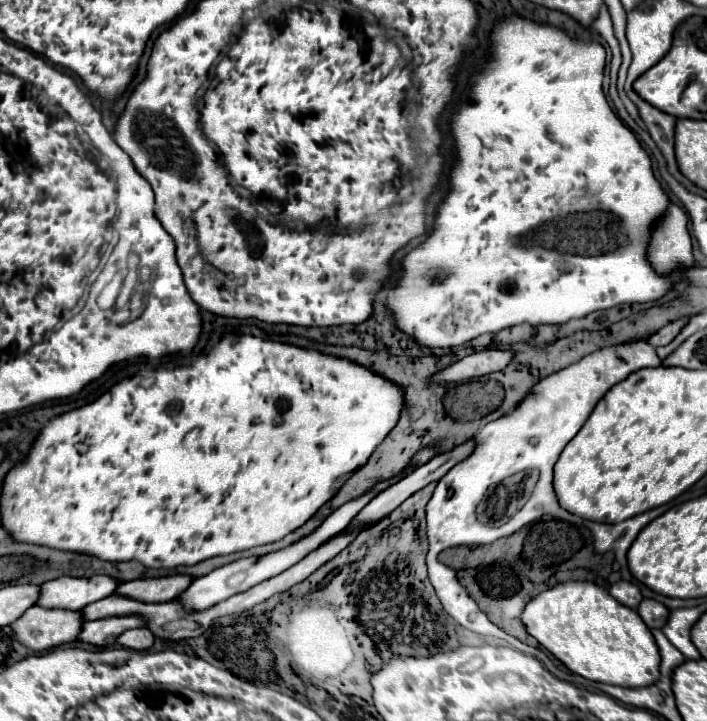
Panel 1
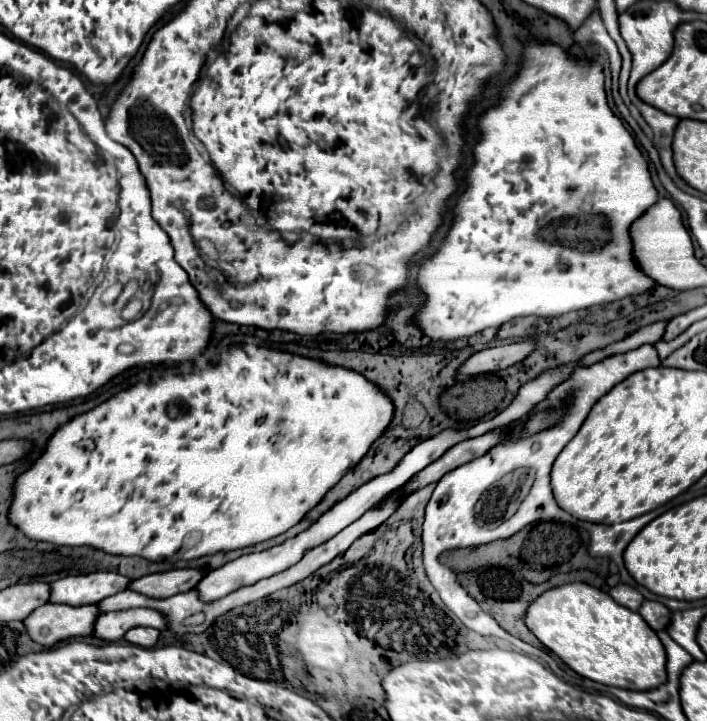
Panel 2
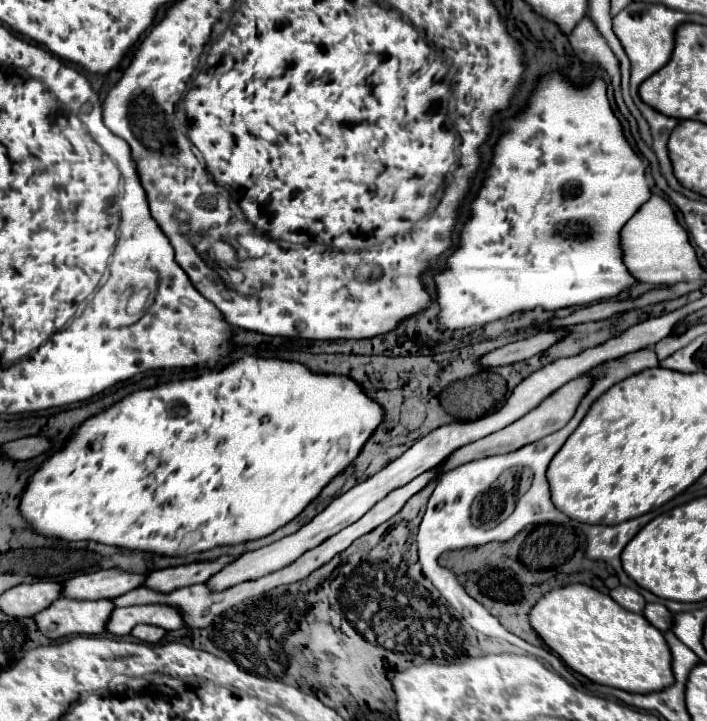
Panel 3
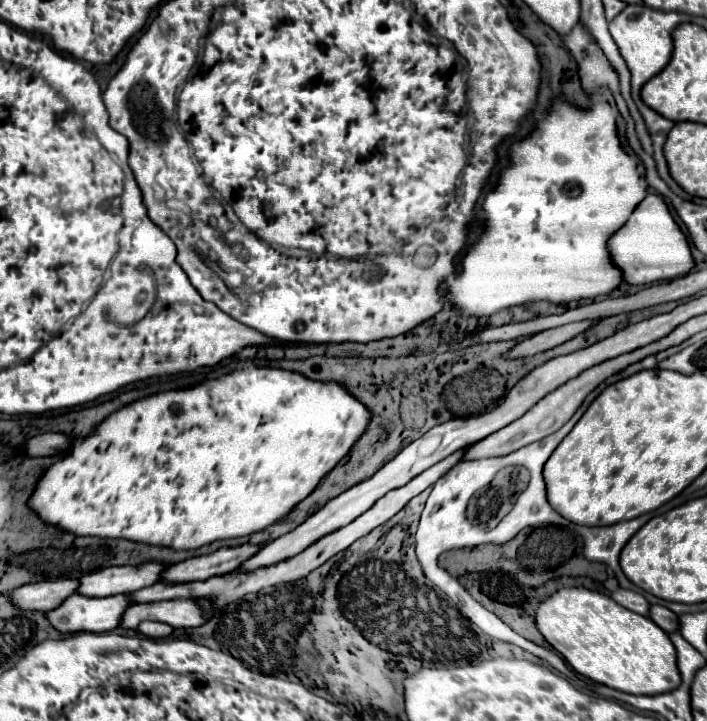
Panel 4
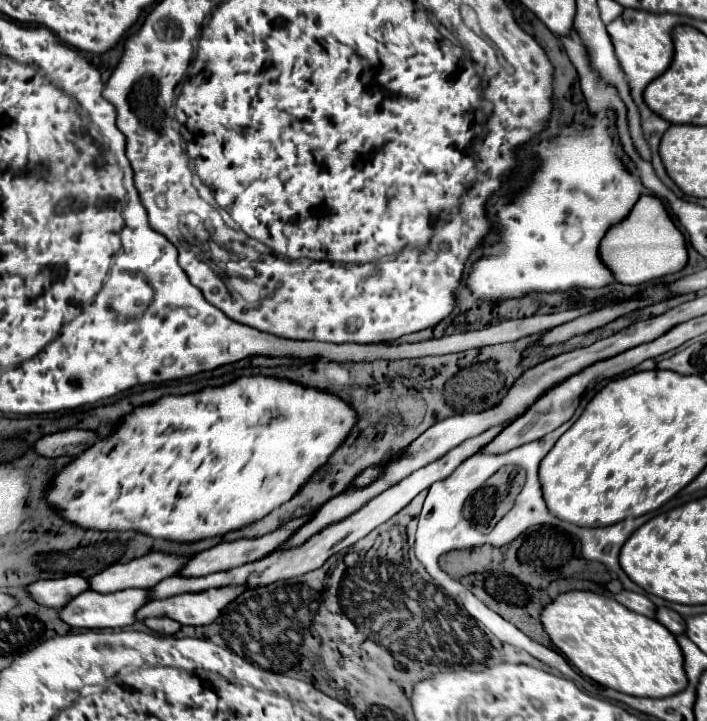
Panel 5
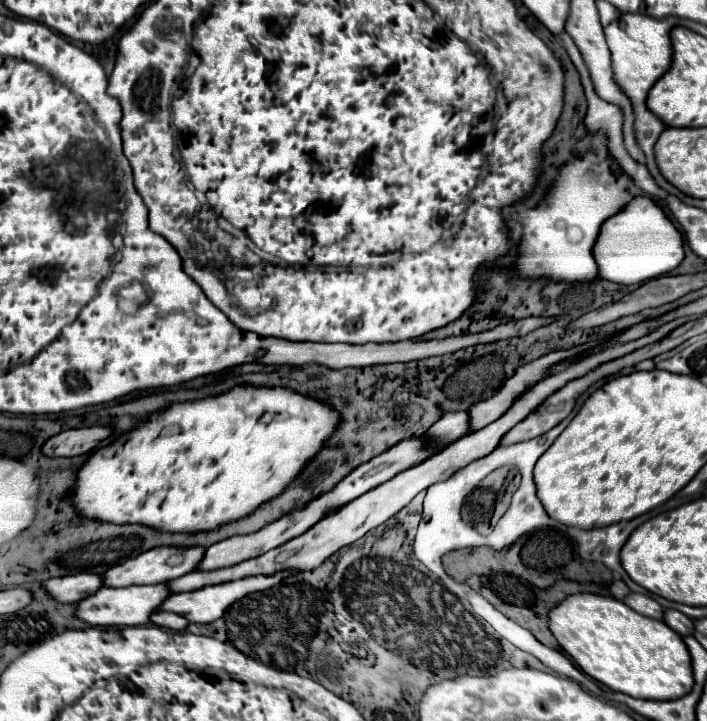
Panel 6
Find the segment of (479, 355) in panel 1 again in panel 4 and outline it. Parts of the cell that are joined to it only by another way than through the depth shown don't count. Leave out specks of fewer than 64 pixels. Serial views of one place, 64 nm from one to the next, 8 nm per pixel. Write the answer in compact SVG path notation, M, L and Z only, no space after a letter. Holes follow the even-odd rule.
M574 322L574 324L566 324L566 326L558 326L558 328L552 328L552 330L544 330L540 334L534 334L534 336L528 336L526 340L518 342L510 352L504 354L504 358L508 360L514 360L514 358L526 358L526 356L534 356L538 352L544 352L544 350L550 350L570 338L574 338L576 334L584 332L588 326L592 326L594 322Z

